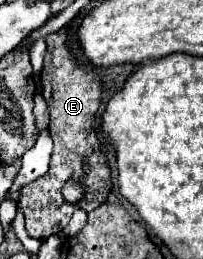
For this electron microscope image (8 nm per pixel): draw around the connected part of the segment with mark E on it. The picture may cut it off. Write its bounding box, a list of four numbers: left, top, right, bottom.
[18,29,110,241]

